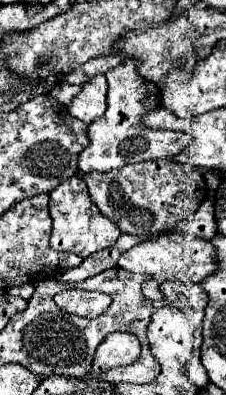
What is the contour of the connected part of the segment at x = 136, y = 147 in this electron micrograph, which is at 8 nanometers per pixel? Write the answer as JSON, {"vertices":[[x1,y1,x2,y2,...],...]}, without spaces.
{"vertices":[[125,60,119,68,111,68,107,76,107,112,89,124,91,144,79,154,79,172,87,174,91,170,109,172,125,164,173,158,187,144,191,144,191,136,187,132,171,132,171,130,151,130,139,124,139,116,151,108,159,106,159,88,153,82,147,82,137,74,137,60]]}

